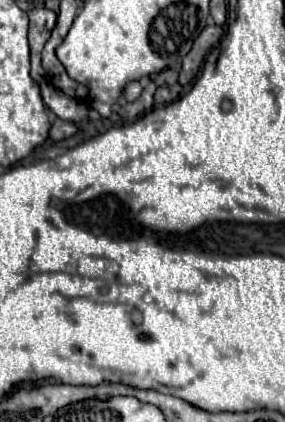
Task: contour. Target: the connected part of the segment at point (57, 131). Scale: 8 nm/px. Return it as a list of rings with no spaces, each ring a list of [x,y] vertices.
[[[56,120],[56,122],[52,124],[52,128],[50,128],[48,138],[50,138],[50,140],[54,140],[54,142],[58,142],[58,140],[64,140],[64,138],[70,138],[74,132],[76,132],[76,126],[74,126],[72,122]]]

